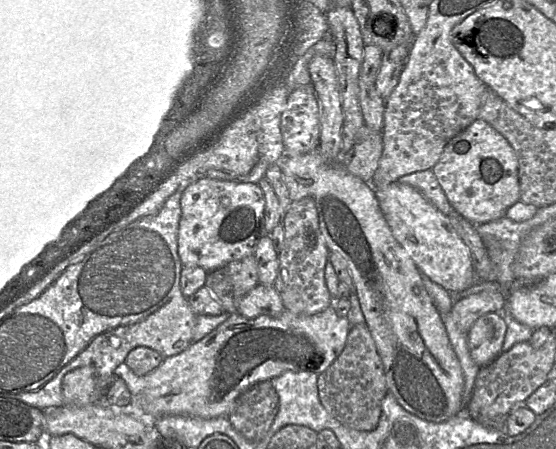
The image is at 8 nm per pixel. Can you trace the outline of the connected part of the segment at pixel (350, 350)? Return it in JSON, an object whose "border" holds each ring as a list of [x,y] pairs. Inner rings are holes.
{"border":[[[365,323],[351,328],[342,353],[324,372],[318,374],[317,388],[323,407],[345,426],[358,431],[372,431],[377,427],[382,411],[382,400],[388,394],[388,390],[382,360]]]}

